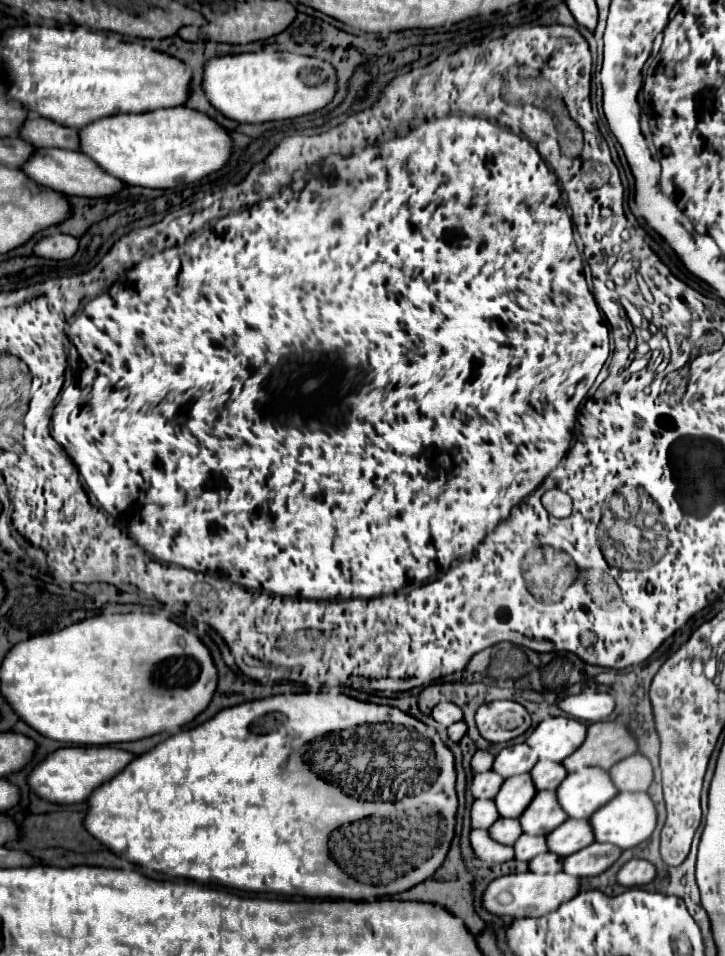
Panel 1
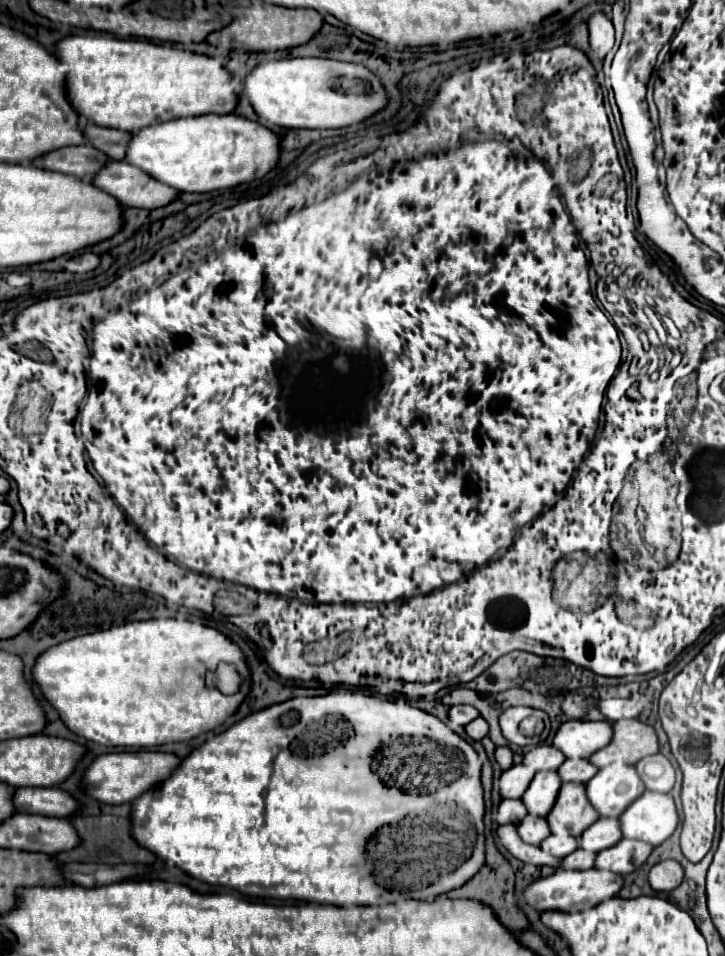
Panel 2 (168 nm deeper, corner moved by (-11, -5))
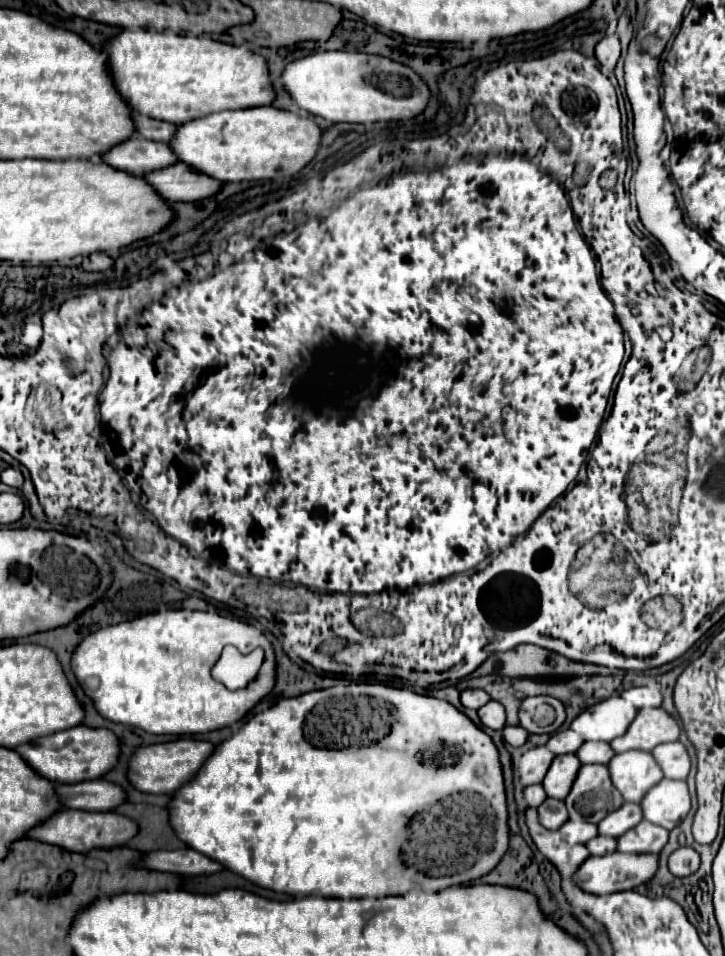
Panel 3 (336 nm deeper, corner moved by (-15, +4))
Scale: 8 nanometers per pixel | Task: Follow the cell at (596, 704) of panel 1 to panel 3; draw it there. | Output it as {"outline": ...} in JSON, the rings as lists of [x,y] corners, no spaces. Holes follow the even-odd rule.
{"outline":[[[631,687],[631,689],[623,691],[623,699],[631,701],[631,705],[635,705],[637,709],[661,707],[661,703],[663,703],[663,695],[651,687]]]}

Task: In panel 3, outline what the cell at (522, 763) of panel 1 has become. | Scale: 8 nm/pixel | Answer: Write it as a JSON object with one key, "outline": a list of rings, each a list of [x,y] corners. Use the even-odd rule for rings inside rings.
{"outline":[[[567,729],[567,731],[555,733],[555,735],[549,739],[547,747],[549,747],[555,755],[561,755],[561,753],[575,753],[583,743],[585,743],[585,739],[583,739],[579,733],[575,733],[573,729]]]}

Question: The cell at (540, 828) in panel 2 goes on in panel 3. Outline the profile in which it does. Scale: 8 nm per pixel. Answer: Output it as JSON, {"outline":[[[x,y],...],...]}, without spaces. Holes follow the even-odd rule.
{"outline":[[[545,799],[545,803],[539,807],[539,821],[547,829],[559,829],[569,819],[565,801],[561,799]]]}

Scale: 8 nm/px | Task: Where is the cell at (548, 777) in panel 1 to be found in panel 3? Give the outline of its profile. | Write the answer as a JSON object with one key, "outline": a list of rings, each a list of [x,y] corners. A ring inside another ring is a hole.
{"outline":[[[587,741],[577,751],[577,757],[583,765],[585,763],[609,763],[613,755],[615,755],[615,751],[611,749],[611,745],[607,741]]]}

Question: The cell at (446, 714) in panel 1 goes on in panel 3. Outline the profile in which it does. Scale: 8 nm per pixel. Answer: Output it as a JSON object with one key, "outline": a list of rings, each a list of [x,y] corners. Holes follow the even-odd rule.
{"outline":[[[465,689],[461,693],[461,703],[463,703],[463,707],[469,707],[469,709],[481,709],[489,701],[491,701],[491,697],[483,689]]]}

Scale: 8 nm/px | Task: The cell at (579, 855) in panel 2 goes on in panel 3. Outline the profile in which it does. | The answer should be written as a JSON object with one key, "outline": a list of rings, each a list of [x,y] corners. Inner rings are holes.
{"outline":[[[599,835],[599,837],[595,837],[595,839],[591,839],[587,843],[587,849],[589,849],[591,855],[607,855],[607,853],[617,849],[617,839],[615,837]]]}

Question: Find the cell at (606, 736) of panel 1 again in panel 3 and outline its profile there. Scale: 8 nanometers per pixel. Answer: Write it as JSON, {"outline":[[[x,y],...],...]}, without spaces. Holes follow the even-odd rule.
{"outline":[[[641,709],[627,733],[613,739],[611,747],[615,753],[629,749],[651,751],[661,743],[677,741],[679,731],[679,723],[665,709]]]}

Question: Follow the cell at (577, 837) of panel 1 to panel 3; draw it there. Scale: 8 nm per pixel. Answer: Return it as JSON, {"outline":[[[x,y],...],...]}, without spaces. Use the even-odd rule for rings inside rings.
{"outline":[[[623,803],[617,811],[609,813],[601,823],[599,823],[599,835],[609,835],[609,837],[621,837],[635,825],[639,825],[643,819],[643,809],[639,803]]]}

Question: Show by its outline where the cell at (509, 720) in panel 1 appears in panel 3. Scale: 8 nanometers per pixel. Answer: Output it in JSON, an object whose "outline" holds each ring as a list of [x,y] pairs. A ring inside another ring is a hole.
{"outline":[[[549,695],[527,697],[527,701],[523,701],[519,709],[521,725],[529,733],[555,733],[563,725],[565,717],[567,713],[565,713],[563,703]]]}

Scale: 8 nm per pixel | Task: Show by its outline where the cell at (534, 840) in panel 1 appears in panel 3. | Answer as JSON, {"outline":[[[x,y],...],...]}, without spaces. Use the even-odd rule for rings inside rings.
{"outline":[[[567,821],[561,829],[561,837],[569,843],[587,843],[589,839],[597,837],[597,825],[595,823],[579,823],[579,821]]]}

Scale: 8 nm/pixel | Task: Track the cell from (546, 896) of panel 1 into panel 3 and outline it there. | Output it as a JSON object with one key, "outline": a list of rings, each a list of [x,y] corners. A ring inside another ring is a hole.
{"outline":[[[609,853],[603,857],[589,857],[579,871],[575,873],[575,883],[585,889],[587,893],[595,893],[595,895],[605,895],[605,893],[615,893],[615,891],[629,891],[635,889],[643,883],[647,883],[649,879],[653,879],[653,875],[659,869],[659,855],[655,853]]]}

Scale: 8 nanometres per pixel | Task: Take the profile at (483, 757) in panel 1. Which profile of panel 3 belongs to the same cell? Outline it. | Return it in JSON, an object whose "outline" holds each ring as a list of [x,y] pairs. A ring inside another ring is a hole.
{"outline":[[[517,725],[517,727],[505,727],[505,729],[503,729],[503,737],[505,737],[505,741],[507,741],[511,747],[521,747],[521,745],[527,741],[529,733],[527,733],[521,725]]]}

